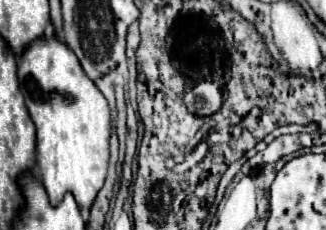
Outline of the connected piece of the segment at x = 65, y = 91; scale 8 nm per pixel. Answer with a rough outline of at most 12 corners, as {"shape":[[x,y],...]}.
{"shape":[[57,36],[19,56],[51,204],[107,176],[105,96]]}

